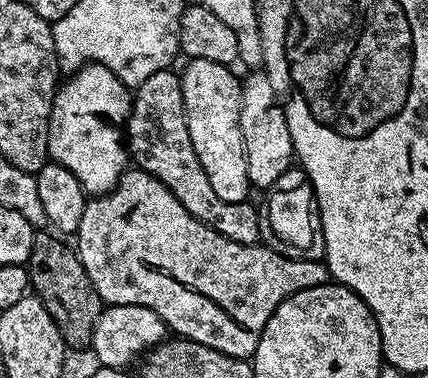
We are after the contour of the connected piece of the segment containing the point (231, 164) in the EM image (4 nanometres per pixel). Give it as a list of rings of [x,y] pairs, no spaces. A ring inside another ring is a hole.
[[[192,59],[186,65],[188,67],[181,71],[181,91],[185,101],[189,137],[201,161],[201,169],[205,169],[209,185],[213,185],[213,193],[217,193],[221,201],[248,202],[247,191],[252,190],[252,185],[241,133],[243,83],[226,63]]]

